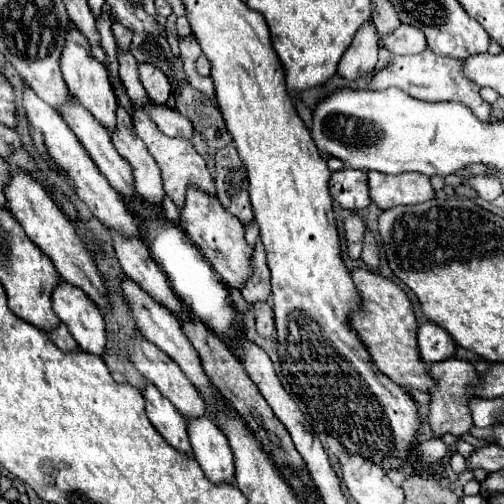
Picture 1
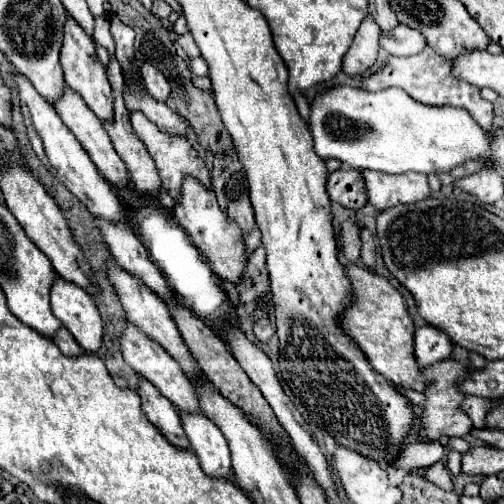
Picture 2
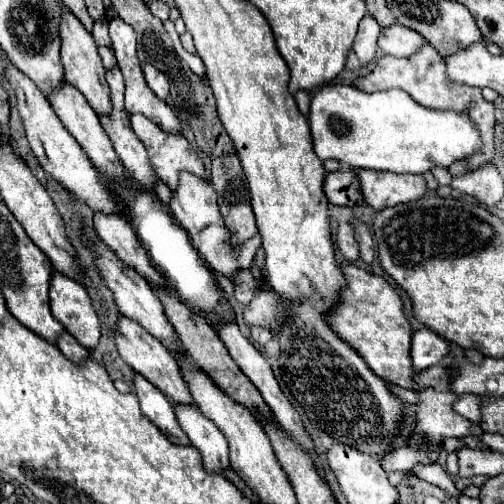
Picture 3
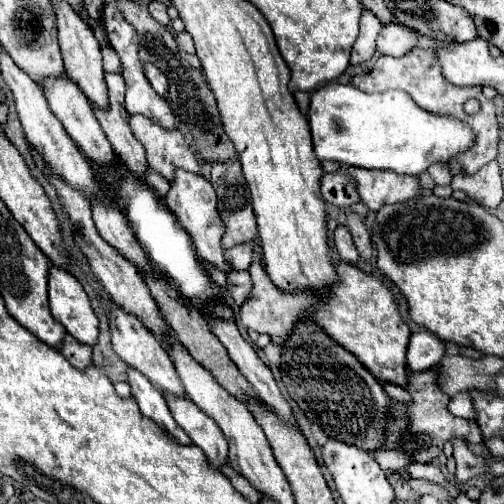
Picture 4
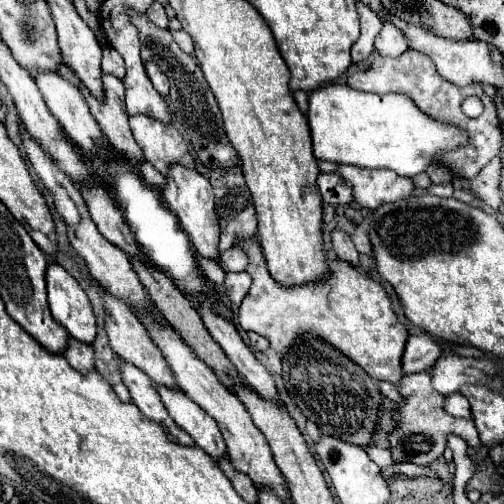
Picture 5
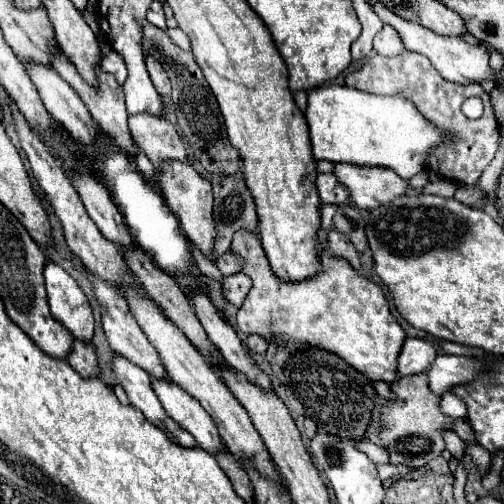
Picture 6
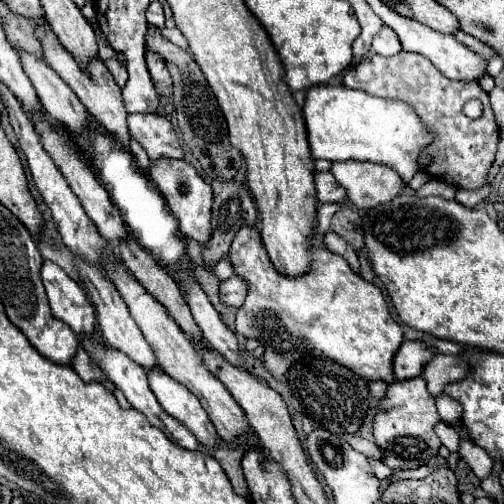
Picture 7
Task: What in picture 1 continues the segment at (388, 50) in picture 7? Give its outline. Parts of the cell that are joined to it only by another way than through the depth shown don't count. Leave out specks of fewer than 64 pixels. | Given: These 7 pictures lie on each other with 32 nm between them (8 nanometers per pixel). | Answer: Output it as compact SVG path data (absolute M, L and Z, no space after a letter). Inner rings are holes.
M400 24L400 28L396 28L388 40L384 40L384 48L394 54L420 54L426 50L426 38L418 28Z

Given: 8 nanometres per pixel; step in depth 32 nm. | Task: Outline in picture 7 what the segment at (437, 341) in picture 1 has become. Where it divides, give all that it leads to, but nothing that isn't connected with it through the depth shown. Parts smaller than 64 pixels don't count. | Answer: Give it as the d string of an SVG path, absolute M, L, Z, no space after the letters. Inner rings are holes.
M406 340L394 360L394 376L396 380L406 380L412 376L420 376L422 368L432 360L434 350L418 340Z

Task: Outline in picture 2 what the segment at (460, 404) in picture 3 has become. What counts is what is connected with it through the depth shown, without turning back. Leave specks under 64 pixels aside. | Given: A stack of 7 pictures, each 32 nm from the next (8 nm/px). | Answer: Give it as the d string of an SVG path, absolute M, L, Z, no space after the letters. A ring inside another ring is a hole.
M468 396L466 402L462 404L462 408L466 408L466 412L472 418L476 428L484 428L486 426L486 416L492 412L494 406L498 406L498 402L500 400L484 400L484 398Z

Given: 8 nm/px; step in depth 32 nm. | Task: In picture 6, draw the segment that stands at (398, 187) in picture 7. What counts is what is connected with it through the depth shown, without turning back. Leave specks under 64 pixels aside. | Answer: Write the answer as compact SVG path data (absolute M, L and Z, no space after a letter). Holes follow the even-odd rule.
M336 164L334 174L350 188L352 202L358 208L374 210L408 192L408 180L390 168L360 168L356 164Z

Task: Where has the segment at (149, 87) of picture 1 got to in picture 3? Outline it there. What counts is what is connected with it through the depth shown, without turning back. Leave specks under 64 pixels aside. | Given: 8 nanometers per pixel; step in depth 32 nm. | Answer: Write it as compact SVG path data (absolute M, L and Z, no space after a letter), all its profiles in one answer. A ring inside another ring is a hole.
M144 64L144 66L142 66L142 72L144 72L144 78L146 78L148 88L150 88L160 100L166 100L166 96L168 96L168 80L164 78L164 74L162 74L160 70L156 70L152 64Z

